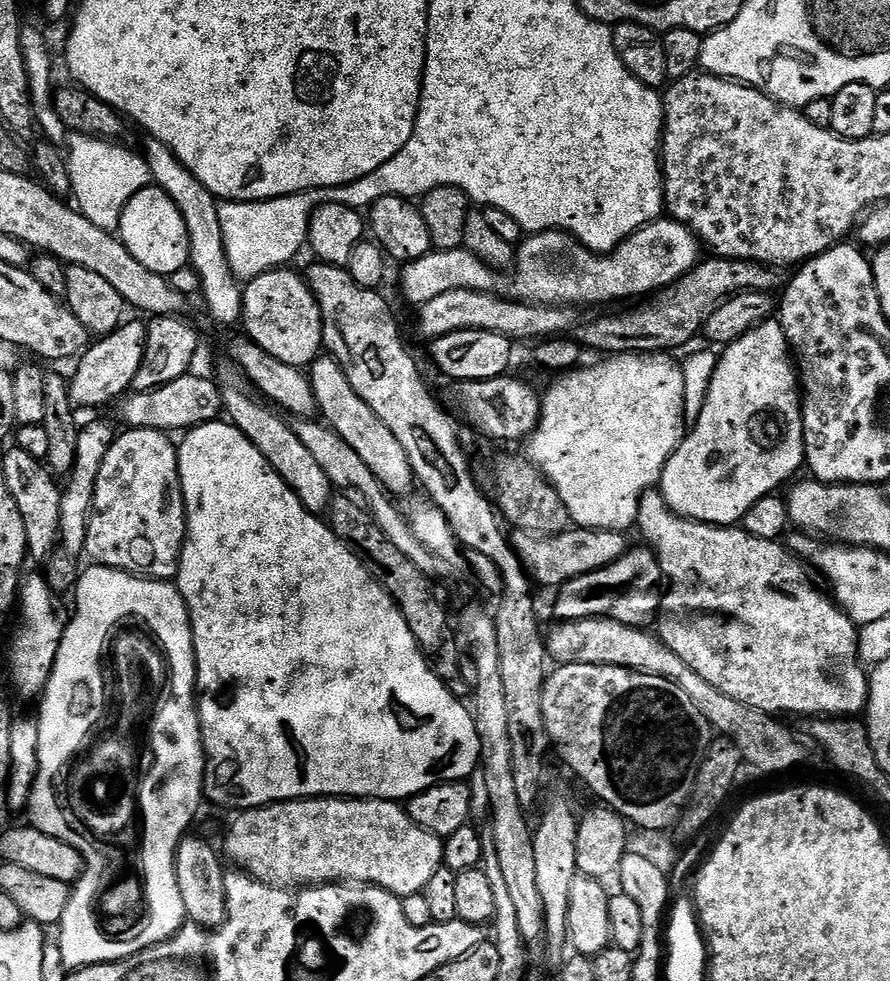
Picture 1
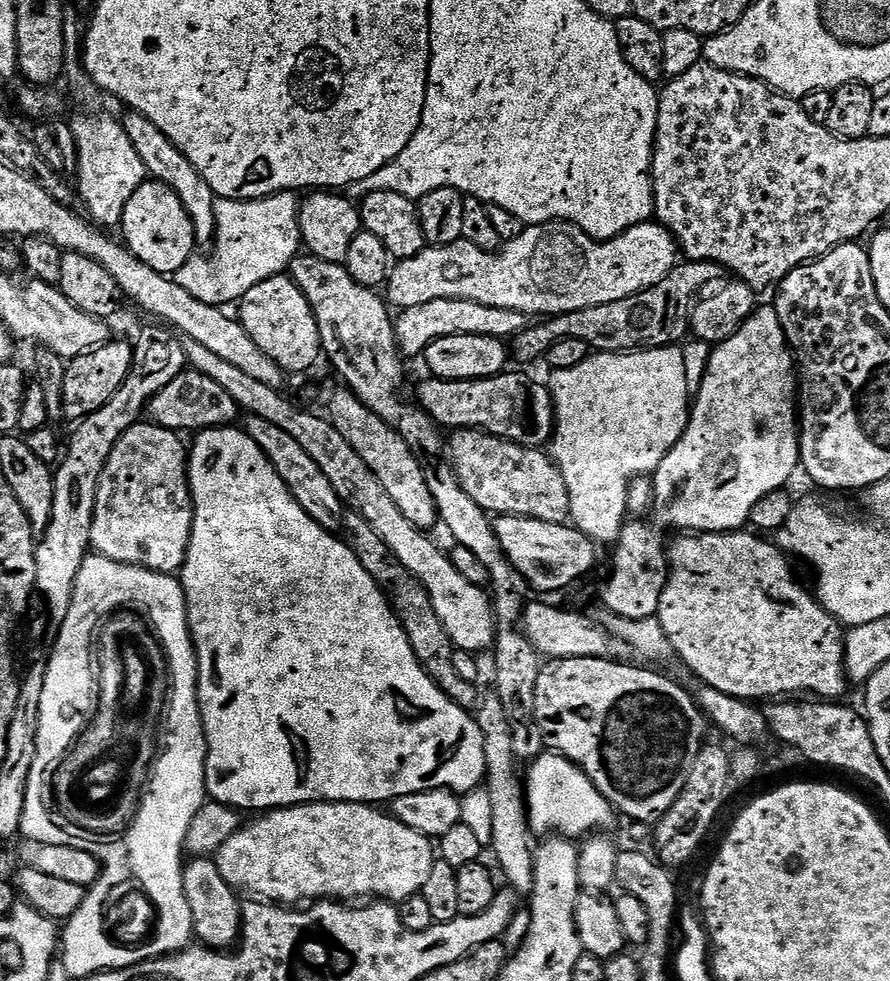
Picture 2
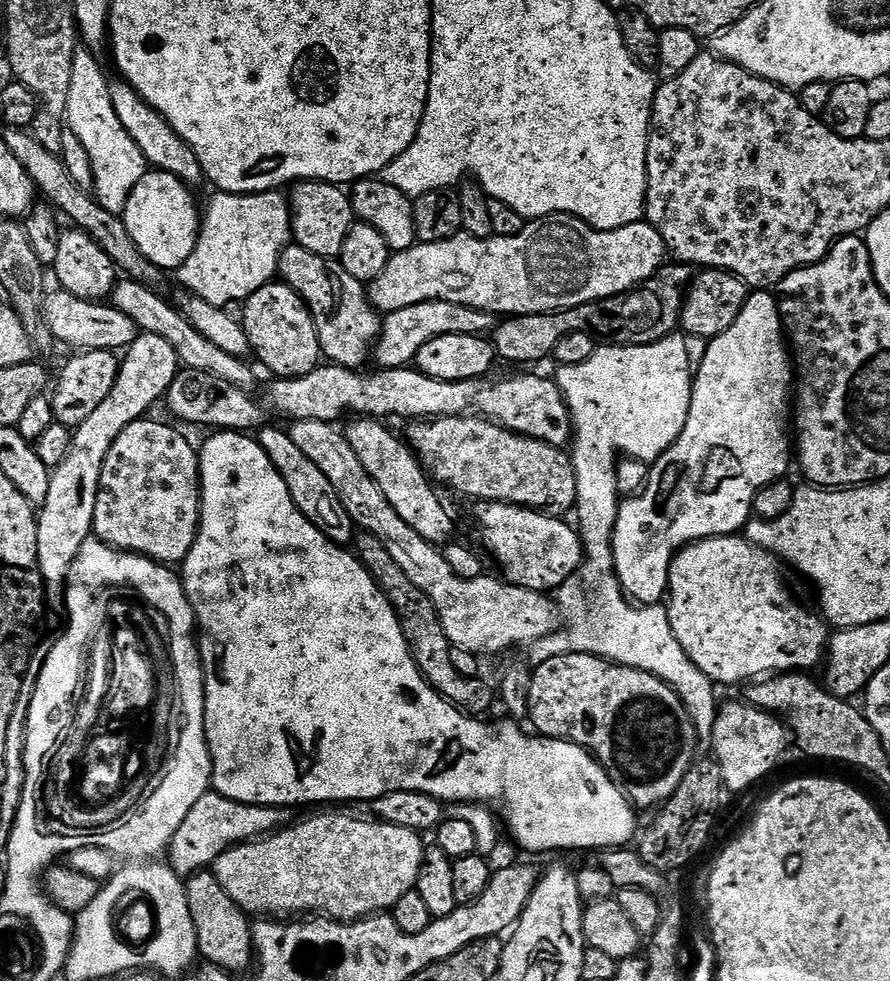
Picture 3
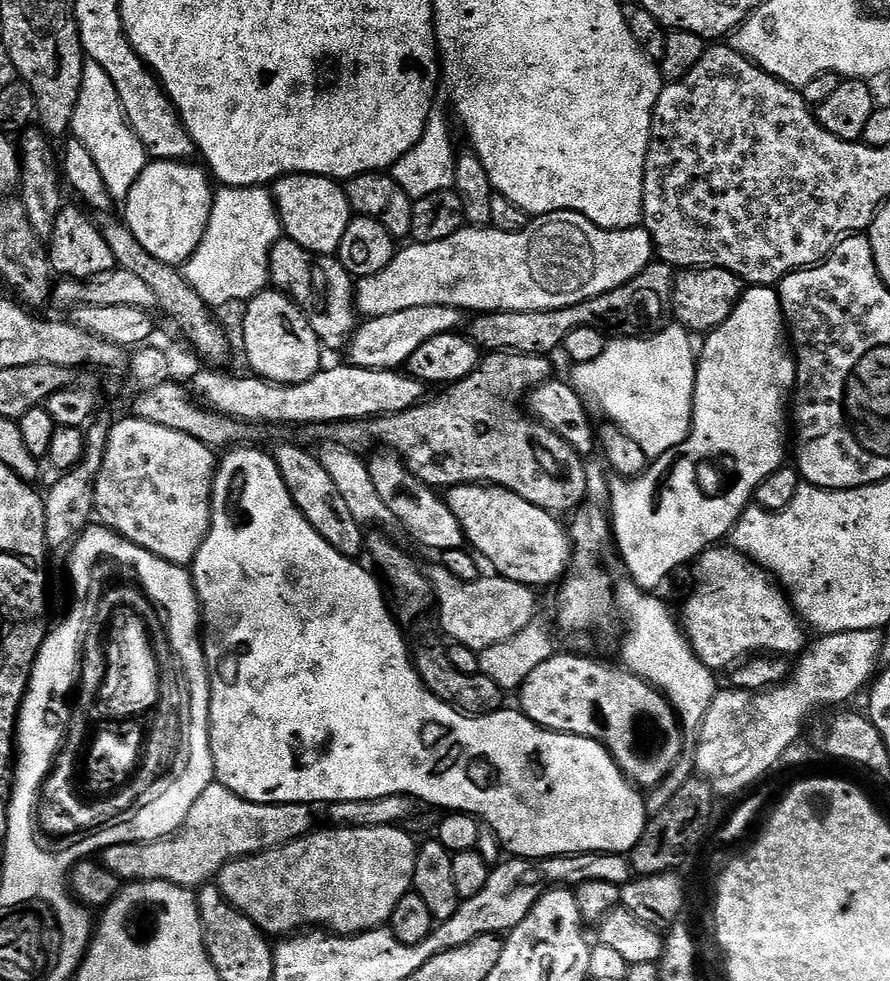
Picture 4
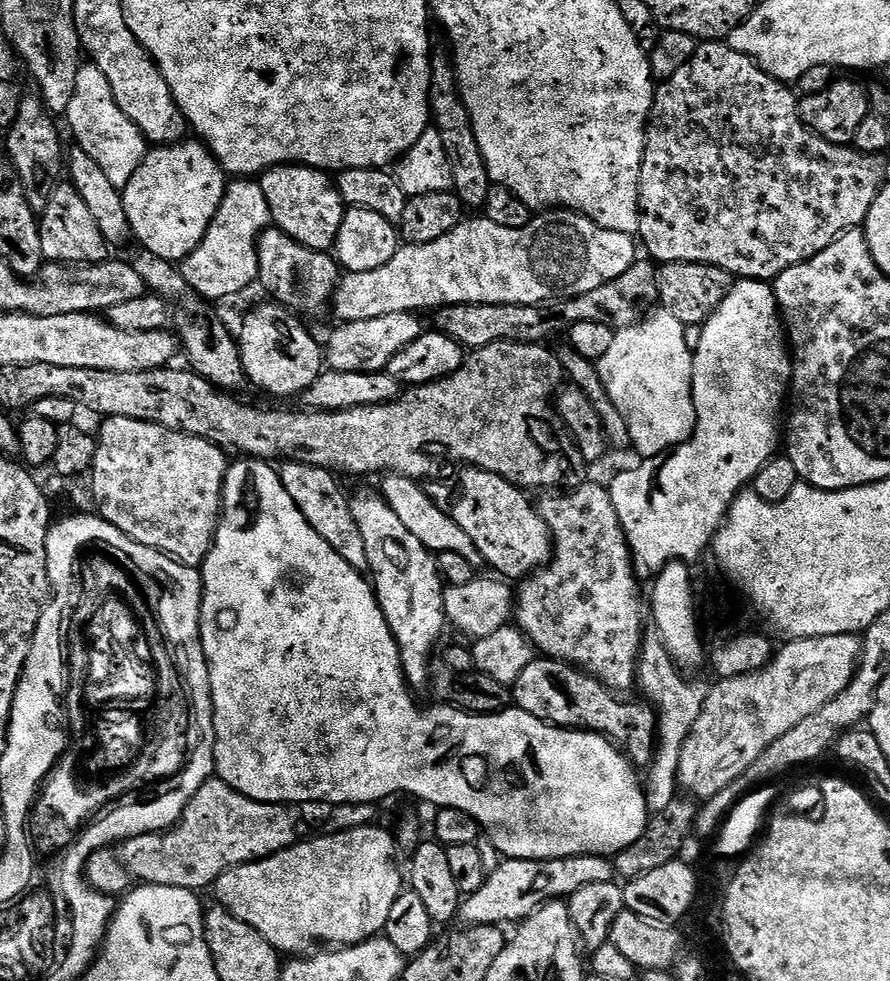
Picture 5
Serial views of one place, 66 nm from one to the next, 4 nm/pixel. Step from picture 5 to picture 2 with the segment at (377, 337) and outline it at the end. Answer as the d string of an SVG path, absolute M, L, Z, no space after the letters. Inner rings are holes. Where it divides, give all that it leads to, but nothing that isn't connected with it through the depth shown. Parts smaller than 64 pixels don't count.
M438 298L434 302L426 302L422 306L410 306L403 309L395 317L396 325L396 345L400 347L401 353L405 357L416 356L423 357L425 348L428 348L434 342L438 342L438 338L446 338L447 336L485 336L486 338L498 338L507 341L509 338L519 334L521 330L528 327L530 320L524 313L518 310L498 310L498 306L482 306L482 302L470 302L462 298Z

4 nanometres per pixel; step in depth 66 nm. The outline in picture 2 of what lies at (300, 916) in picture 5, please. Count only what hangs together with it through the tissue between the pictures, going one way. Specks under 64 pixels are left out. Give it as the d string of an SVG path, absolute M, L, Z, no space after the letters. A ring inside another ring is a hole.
M339 802L296 804L293 808L268 810L252 818L256 820L250 821L249 824L247 821L234 835L226 838L226 842L222 842L222 846L214 854L214 859L218 871L222 873L222 878L226 878L230 887L241 893L253 892L256 895L253 897L264 902L275 902L281 906L296 906L301 902L360 902L365 898L375 898L380 902L403 902L411 896L417 895L426 882L426 878L430 878L430 866L434 859L434 844L429 837L418 834L418 830L410 830L410 826L402 826L402 822L395 820L387 811L380 811L384 810L371 804L341 804Z

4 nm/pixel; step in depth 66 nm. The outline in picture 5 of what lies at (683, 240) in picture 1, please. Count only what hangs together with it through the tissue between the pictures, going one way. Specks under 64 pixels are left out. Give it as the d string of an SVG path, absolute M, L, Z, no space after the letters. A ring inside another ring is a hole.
M544 210L533 215L532 221L522 230L506 230L498 222L486 218L465 219L446 238L425 244L405 243L378 270L344 272L336 284L330 308L336 311L337 321L366 322L370 318L382 318L382 314L423 313L423 308L439 310L448 304L546 304L554 300L569 300L590 290L598 290L614 278L622 278L638 259L638 244L618 230L606 230L590 218L567 210Z

